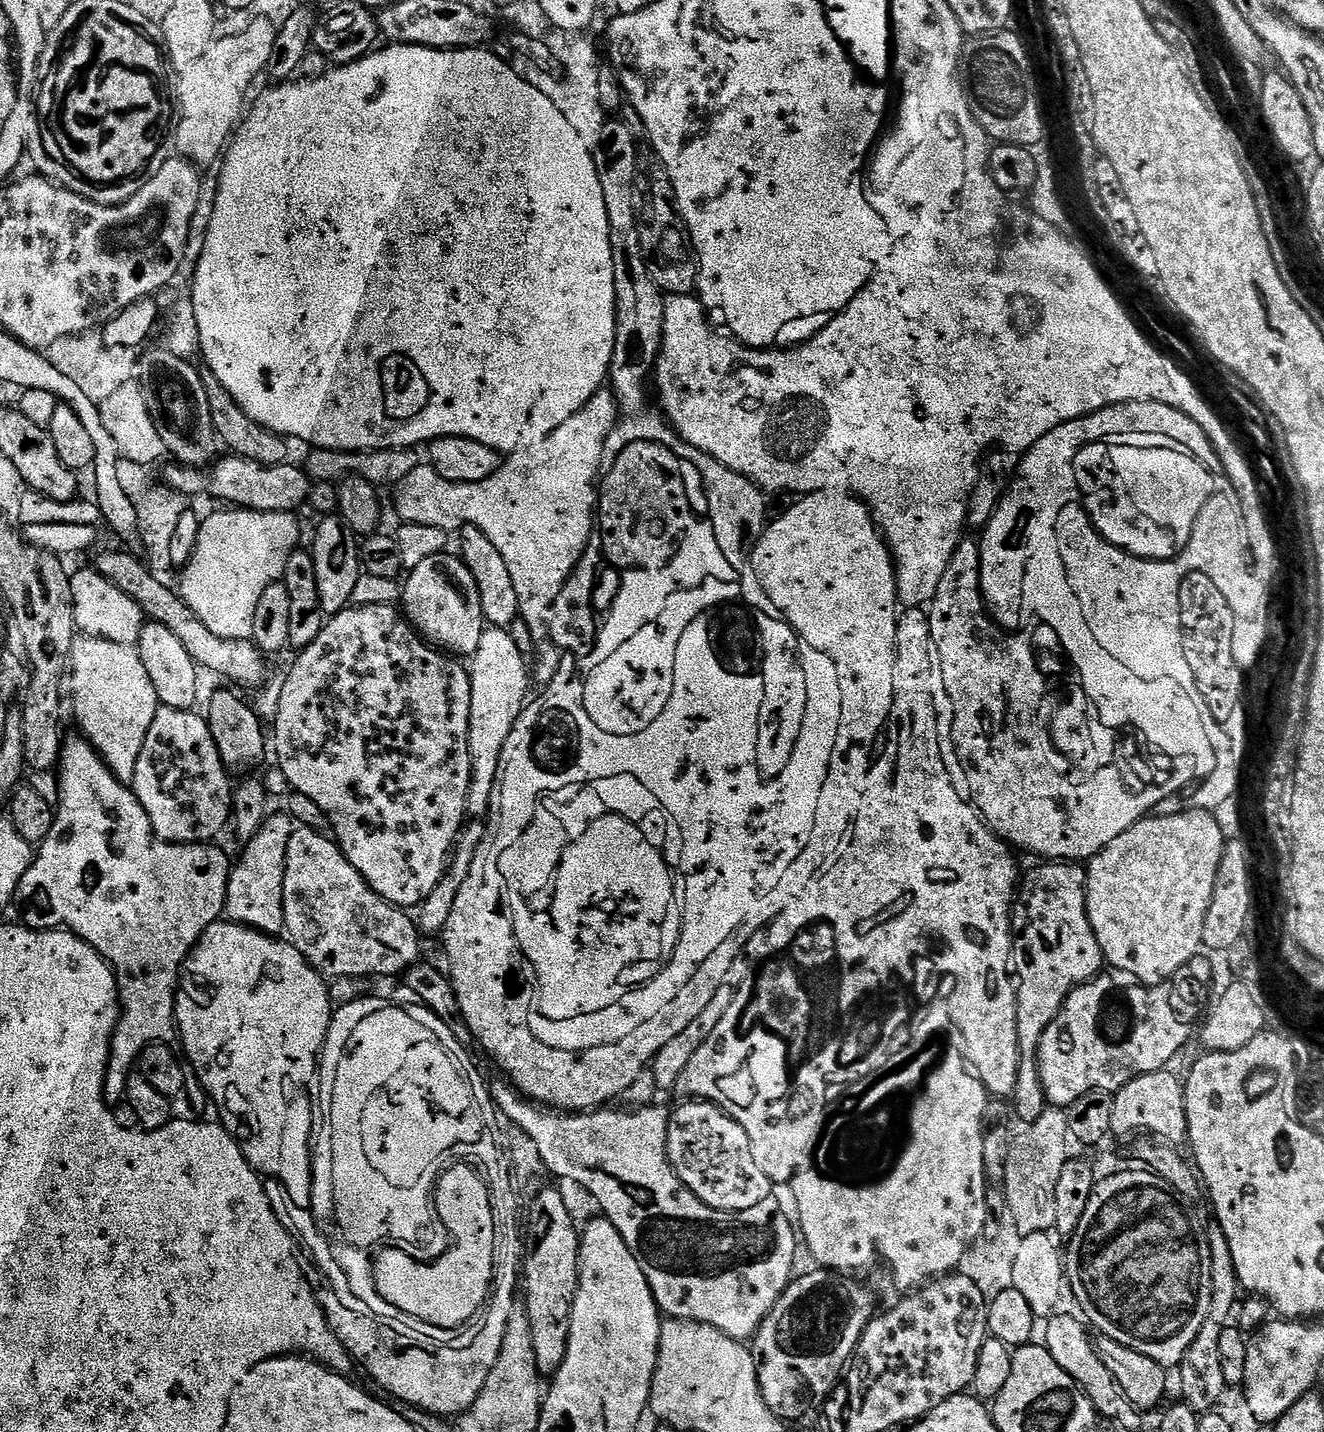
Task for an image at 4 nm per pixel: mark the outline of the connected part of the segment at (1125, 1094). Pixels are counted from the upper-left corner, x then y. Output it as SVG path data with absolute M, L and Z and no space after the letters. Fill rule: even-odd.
M1163 1070L1163 1071L1158 1071L1155 1073L1149 1073L1149 1074L1143 1075L1141 1077L1143 1088L1132 1088L1133 1086L1125 1086L1125 1087L1122 1087L1121 1089L1117 1090L1117 1092L1113 1093L1113 1096L1111 1097L1112 1102L1110 1104L1107 1103L1107 1106L1106 1106L1108 1116L1109 1116L1109 1124L1113 1131L1117 1132L1117 1130L1118 1130L1120 1132L1124 1132L1127 1130L1127 1128L1132 1128L1134 1130L1140 1130L1140 1131L1136 1131L1136 1132L1142 1132L1142 1129L1146 1129L1150 1132L1154 1132L1155 1134L1154 1133L1150 1133L1150 1134L1153 1134L1155 1137L1158 1137L1161 1141L1164 1141L1165 1143L1168 1143L1168 1144L1176 1144L1176 1141L1178 1141L1179 1139L1182 1140L1187 1137L1188 1117L1187 1117L1187 1112L1184 1108L1183 1083L1181 1081L1179 1081L1179 1082L1176 1081L1175 1078L1172 1076L1169 1076L1168 1073L1170 1073L1170 1072Z

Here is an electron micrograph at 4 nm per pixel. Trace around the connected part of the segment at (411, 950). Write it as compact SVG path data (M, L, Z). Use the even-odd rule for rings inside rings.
M300 826L295 829L297 832L292 837L287 837L284 844L284 927L287 939L292 947L298 949L307 960L308 965L319 972L321 977L332 980L352 980L355 976L397 976L410 965L421 959L420 956L420 936L416 933L416 924L411 920L409 913L405 909L397 908L394 904L389 904L376 891L369 886L358 874L358 870L344 857L344 852L335 839L323 836L315 827Z

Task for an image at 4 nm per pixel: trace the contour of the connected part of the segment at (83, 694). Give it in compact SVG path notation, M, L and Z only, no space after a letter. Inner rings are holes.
M80 634L72 642L71 668L72 716L84 731L83 739L95 749L117 781L130 782L146 734L157 708L161 707L139 651L130 644Z

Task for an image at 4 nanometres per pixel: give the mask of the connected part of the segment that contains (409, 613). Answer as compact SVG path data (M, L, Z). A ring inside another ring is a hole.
M440 554L429 562L420 562L422 564L413 570L410 580L405 579L402 584L402 612L407 623L411 624L421 637L428 632L440 634L440 641L435 647L443 650L450 644L450 654L452 644L460 644L458 640L466 640L468 632L483 634L486 627L479 607L473 601L471 604L465 593L465 587L470 584L468 568L460 558L452 558L448 557L448 554ZM442 570L448 570L449 574L442 574Z

